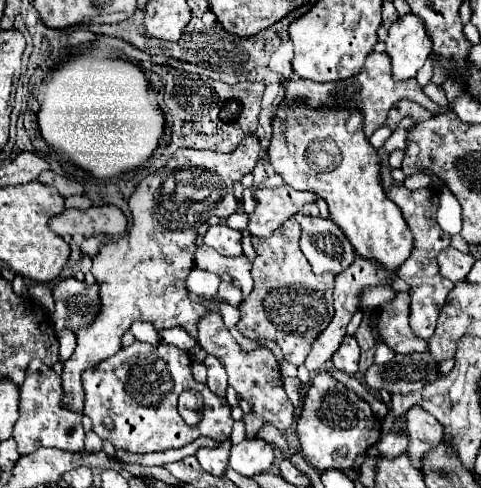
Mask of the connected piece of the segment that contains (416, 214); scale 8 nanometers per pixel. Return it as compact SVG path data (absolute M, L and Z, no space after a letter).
M397 183L397 185L391 185L387 189L387 197L401 209L401 213L403 213L403 217L405 217L405 221L407 221L411 233L413 233L413 239L415 239L411 257L397 269L397 275L399 275L399 279L403 279L409 285L409 297L411 297L409 325L411 325L411 329L417 337L427 341L435 331L435 321L437 321L437 315L439 315L439 307L443 307L445 297L453 287L453 283L447 281L439 273L439 265L435 261L439 251L449 247L449 239L451 239L437 223L439 191L435 187L421 187L417 191L409 191L401 183Z

